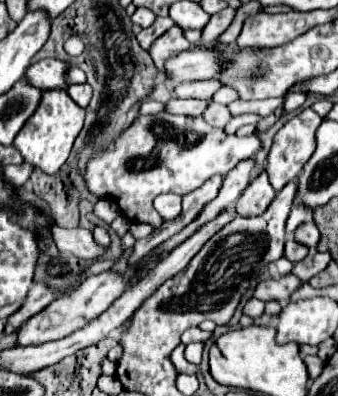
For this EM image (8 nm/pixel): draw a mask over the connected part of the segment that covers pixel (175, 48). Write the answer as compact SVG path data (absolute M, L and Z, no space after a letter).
M172 26L152 42L150 56L156 62L158 70L164 74L164 60L188 48L190 48L190 42L184 38L184 32L180 30L180 26Z

